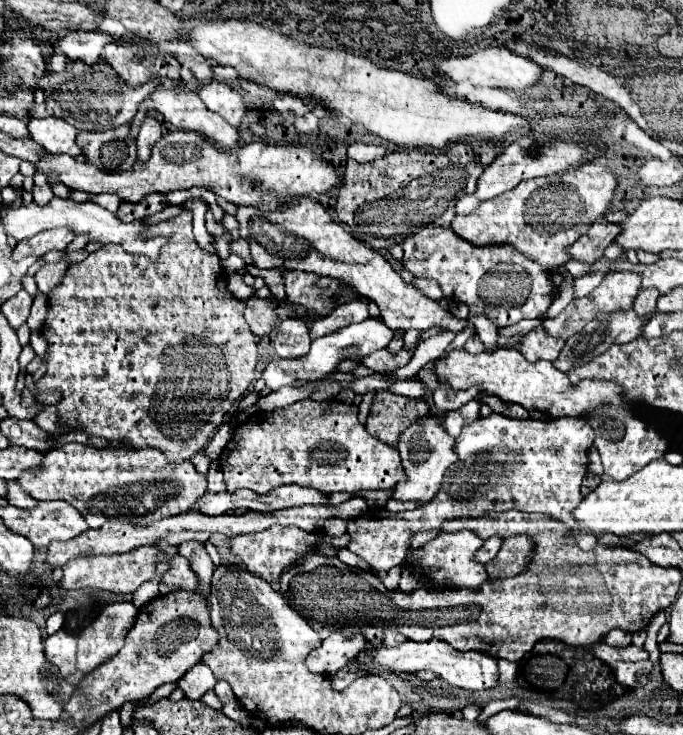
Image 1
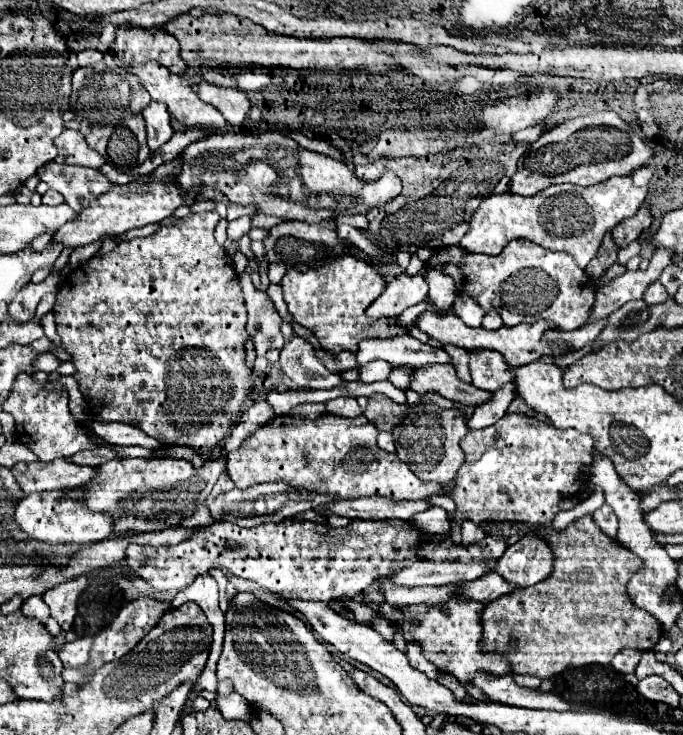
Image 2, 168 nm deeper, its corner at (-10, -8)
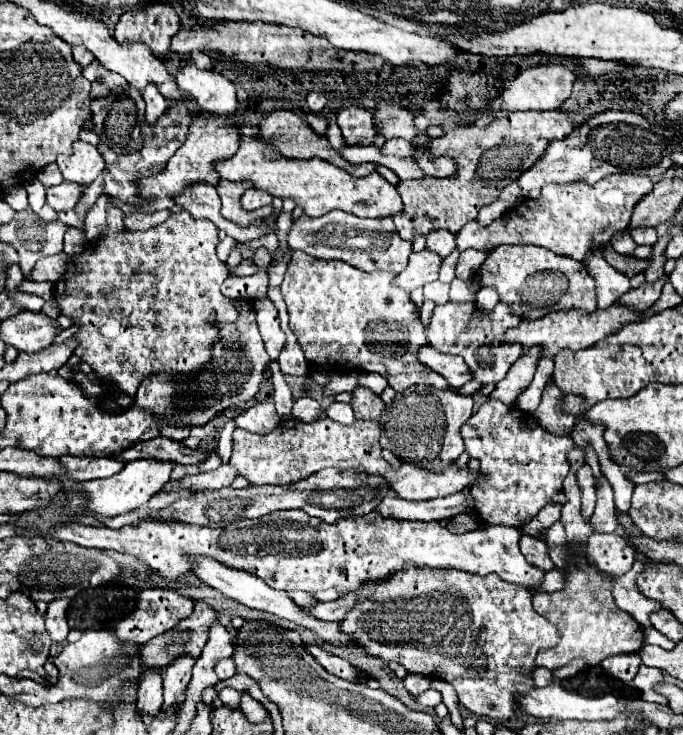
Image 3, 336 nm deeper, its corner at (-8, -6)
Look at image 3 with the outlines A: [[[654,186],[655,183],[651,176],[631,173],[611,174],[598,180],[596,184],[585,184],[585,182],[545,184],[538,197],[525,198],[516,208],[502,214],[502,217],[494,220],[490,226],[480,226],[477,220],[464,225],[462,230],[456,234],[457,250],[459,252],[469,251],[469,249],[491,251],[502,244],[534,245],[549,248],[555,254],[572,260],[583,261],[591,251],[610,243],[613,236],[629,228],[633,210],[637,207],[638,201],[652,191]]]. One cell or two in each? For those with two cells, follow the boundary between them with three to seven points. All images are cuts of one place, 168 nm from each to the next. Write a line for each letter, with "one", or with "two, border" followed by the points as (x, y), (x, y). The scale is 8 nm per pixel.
A: one

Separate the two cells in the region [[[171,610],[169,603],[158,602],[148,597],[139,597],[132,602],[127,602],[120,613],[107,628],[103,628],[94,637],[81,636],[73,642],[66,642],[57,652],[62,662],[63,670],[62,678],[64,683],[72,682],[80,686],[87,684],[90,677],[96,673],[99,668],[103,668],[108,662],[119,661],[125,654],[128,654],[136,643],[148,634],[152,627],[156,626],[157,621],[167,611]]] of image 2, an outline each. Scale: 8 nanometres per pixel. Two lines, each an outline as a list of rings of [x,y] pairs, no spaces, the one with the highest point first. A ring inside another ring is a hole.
[[[139,597],[132,602],[127,602],[120,613],[116,615],[116,618],[107,628],[103,628],[93,637],[93,643],[89,653],[89,662],[83,669],[69,668],[62,672],[62,678],[64,683],[72,682],[80,686],[87,684],[90,677],[96,673],[99,668],[103,668],[108,662],[119,661],[125,654],[128,654],[136,643],[140,642],[144,638],[145,634],[148,634],[152,627],[156,626],[157,621],[167,611],[171,610],[169,603],[158,602],[155,599],[148,597]]]
[[[81,636],[73,642],[66,642],[57,652],[64,669],[83,669],[89,662],[93,637]]]

